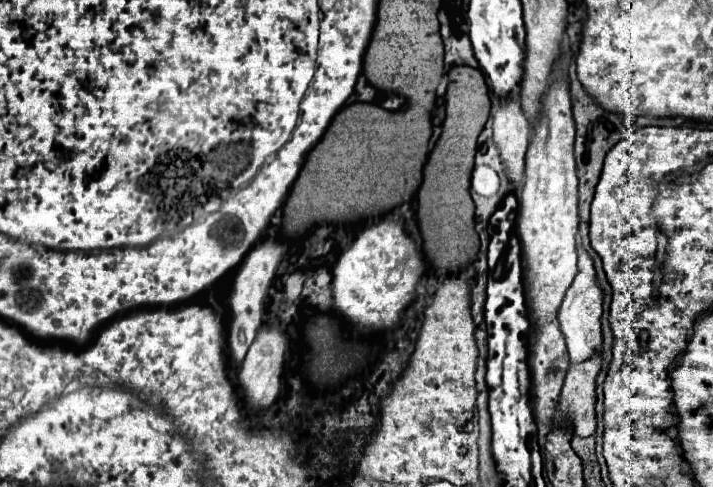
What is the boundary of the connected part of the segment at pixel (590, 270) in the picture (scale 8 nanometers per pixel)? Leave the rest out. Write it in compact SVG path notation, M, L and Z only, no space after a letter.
M577 238L577 254L579 254L579 272L569 286L561 306L559 306L559 324L561 332L567 340L567 350L571 362L581 362L583 358L589 358L601 348L601 308L603 308L603 290L597 282L597 272L593 266L591 256L583 250L579 238Z

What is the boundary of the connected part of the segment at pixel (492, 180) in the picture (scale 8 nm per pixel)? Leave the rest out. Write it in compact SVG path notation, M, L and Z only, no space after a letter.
M475 166L471 176L471 190L481 196L493 196L499 190L499 174L491 166Z

